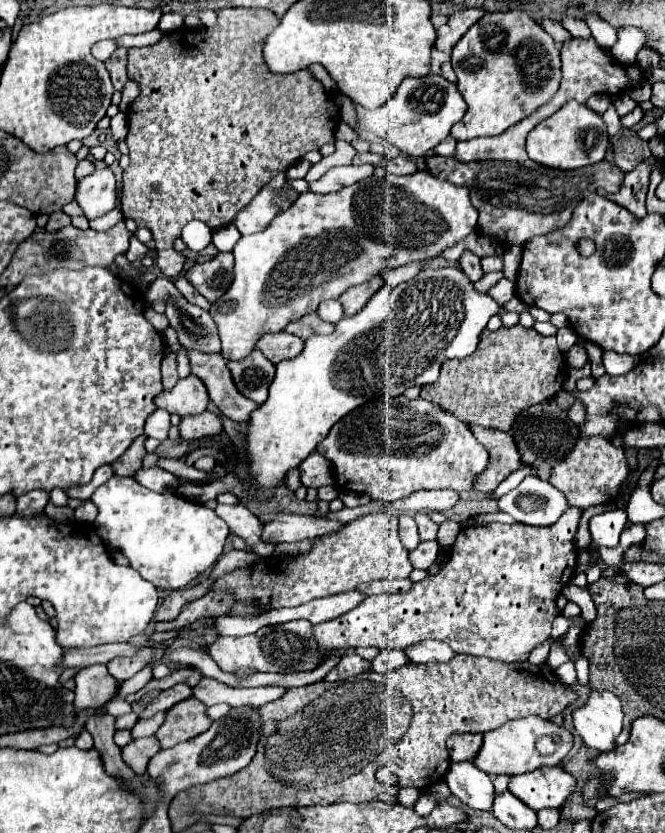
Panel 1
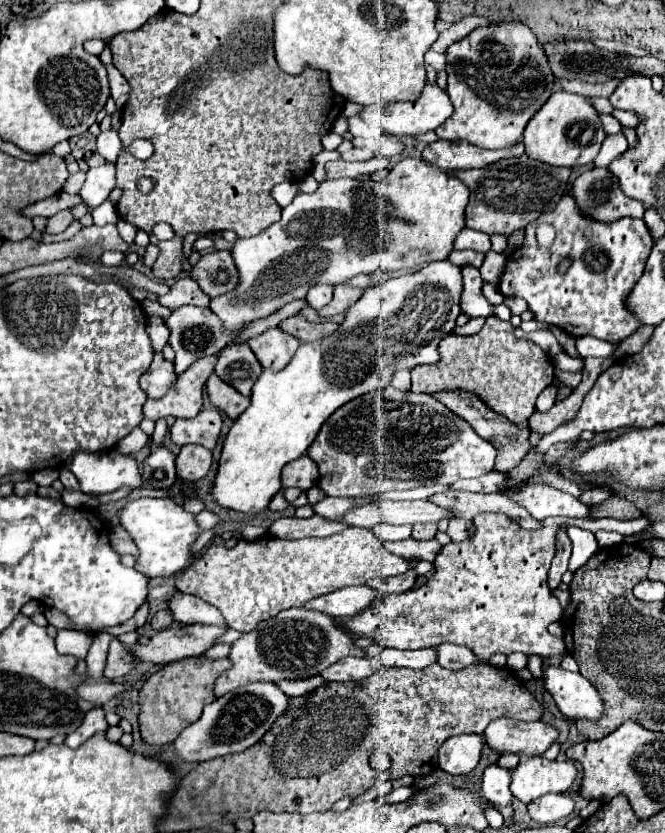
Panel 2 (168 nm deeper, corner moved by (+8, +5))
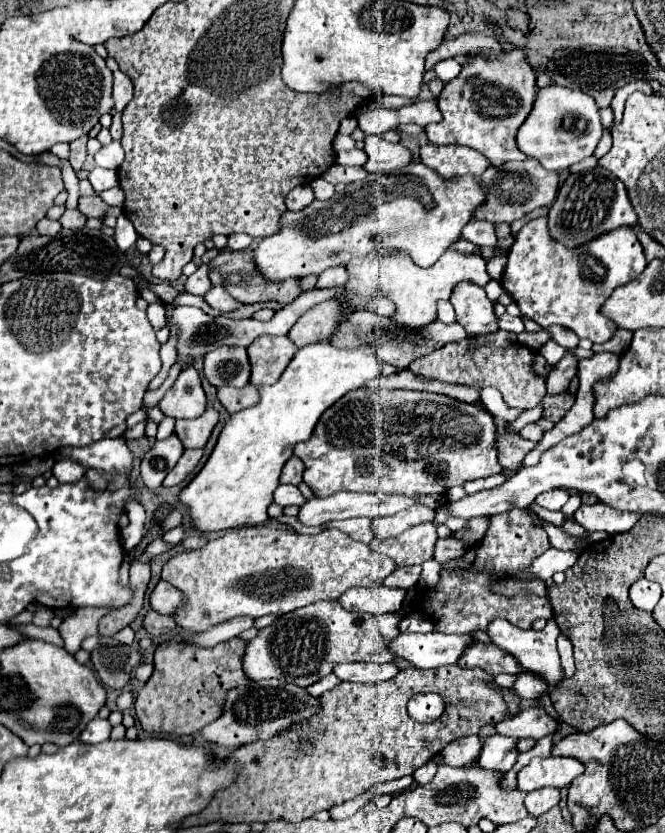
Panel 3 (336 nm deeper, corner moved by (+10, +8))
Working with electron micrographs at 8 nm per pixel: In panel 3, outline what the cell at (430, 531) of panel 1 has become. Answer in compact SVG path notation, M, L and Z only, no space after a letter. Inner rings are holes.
M421 523L411 529L407 529L403 535L393 539L375 539L371 543L371 549L391 557L397 567L409 567L409 565L421 565L423 561L433 557L433 545L437 541L437 525L435 523Z

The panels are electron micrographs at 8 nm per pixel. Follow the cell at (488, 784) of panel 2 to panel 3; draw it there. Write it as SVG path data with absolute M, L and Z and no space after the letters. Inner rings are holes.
M491 735L481 751L479 767L487 769L487 771L495 771L495 773L507 773L519 755L515 751L515 743L517 743L517 739L513 739L513 737Z

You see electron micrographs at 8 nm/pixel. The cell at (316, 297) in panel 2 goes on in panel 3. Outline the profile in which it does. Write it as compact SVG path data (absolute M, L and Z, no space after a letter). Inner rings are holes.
M335 267L335 269L327 269L319 275L317 279L317 289L327 289L327 287L337 287L337 285L345 285L347 281L347 269L345 267Z

